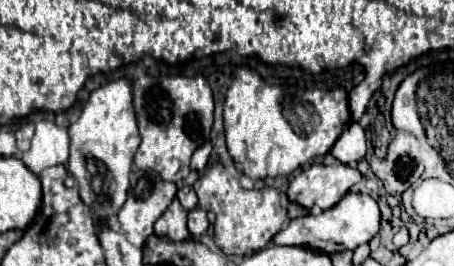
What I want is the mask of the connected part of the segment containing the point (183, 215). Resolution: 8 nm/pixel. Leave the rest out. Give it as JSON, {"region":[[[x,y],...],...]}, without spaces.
{"region":[[[173,200],[165,214],[155,222],[155,234],[171,242],[185,242],[191,238],[187,230],[187,210],[183,210],[177,200]]]}

